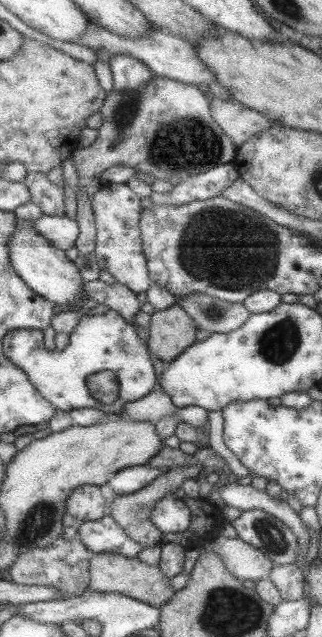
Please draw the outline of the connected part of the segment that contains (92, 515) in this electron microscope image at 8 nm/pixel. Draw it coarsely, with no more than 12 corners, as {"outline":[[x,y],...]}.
{"outline":[[98,485],[74,489],[66,512],[78,523],[106,515]]}

